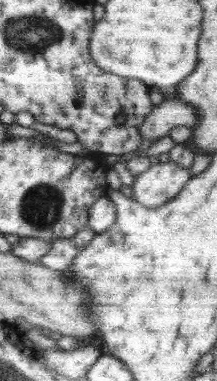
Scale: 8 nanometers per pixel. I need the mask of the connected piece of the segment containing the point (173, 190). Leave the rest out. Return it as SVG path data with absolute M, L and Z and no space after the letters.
M169 161L151 165L135 177L132 200L149 209L163 206L181 193L192 175L189 169Z

